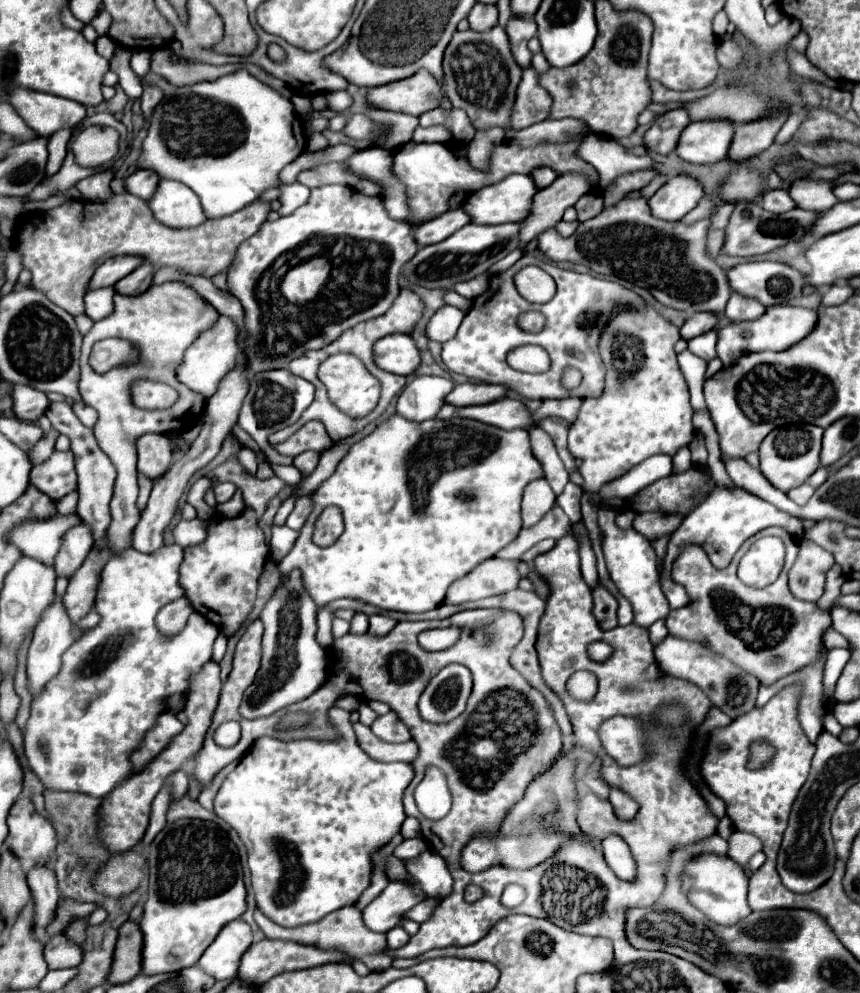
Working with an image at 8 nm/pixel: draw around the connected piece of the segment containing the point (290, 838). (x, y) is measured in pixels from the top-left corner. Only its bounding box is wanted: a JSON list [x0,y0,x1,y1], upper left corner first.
[214,706,414,928]

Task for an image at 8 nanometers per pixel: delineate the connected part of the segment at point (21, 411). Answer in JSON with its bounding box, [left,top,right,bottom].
[12,386,48,422]

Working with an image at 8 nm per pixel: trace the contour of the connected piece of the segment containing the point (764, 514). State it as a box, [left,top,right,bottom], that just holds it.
[660,488,802,608]

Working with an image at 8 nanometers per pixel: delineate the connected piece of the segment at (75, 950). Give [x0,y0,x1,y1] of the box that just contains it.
[44,936,82,968]

